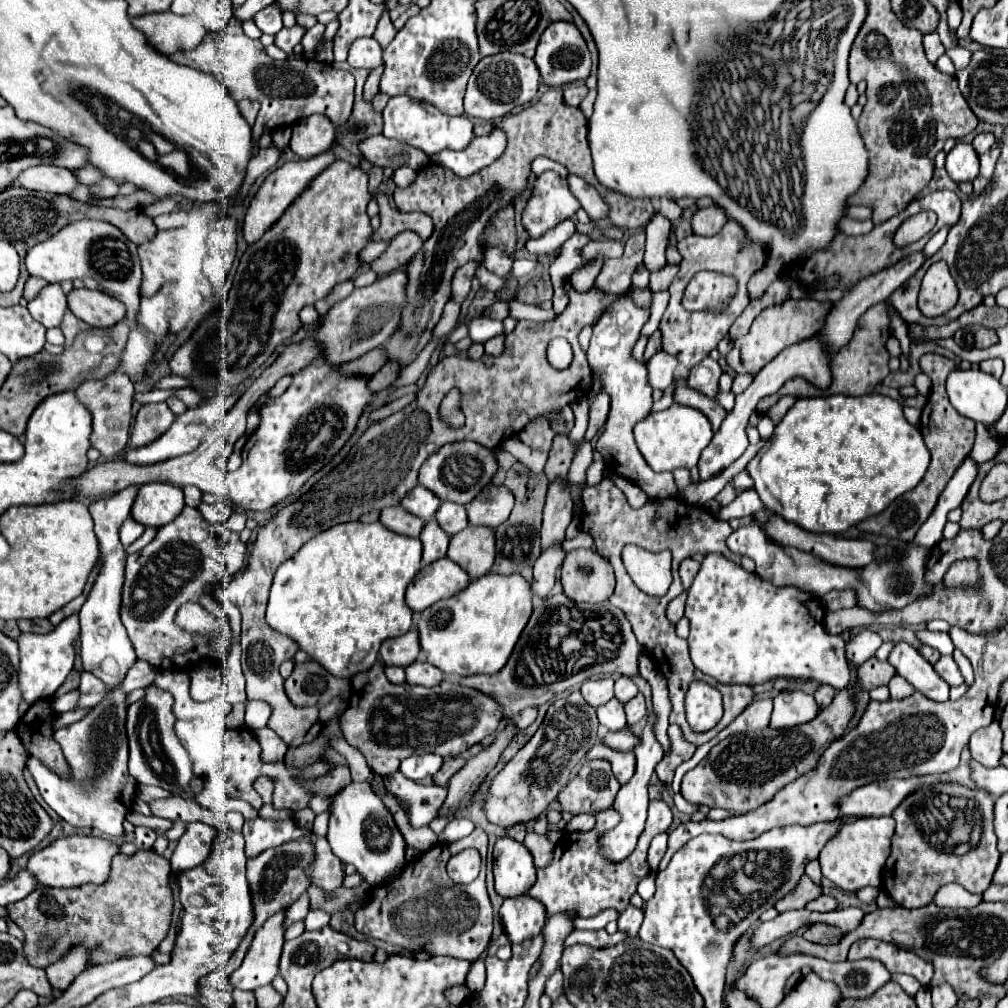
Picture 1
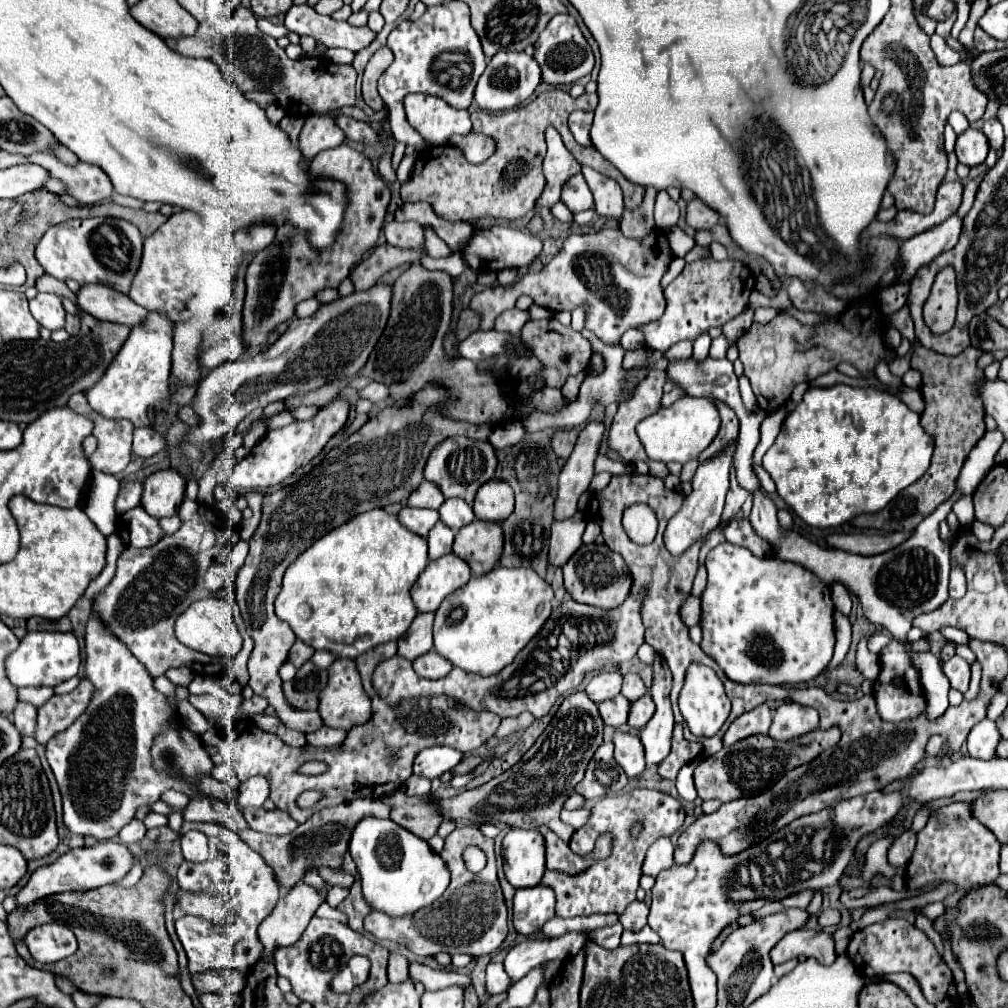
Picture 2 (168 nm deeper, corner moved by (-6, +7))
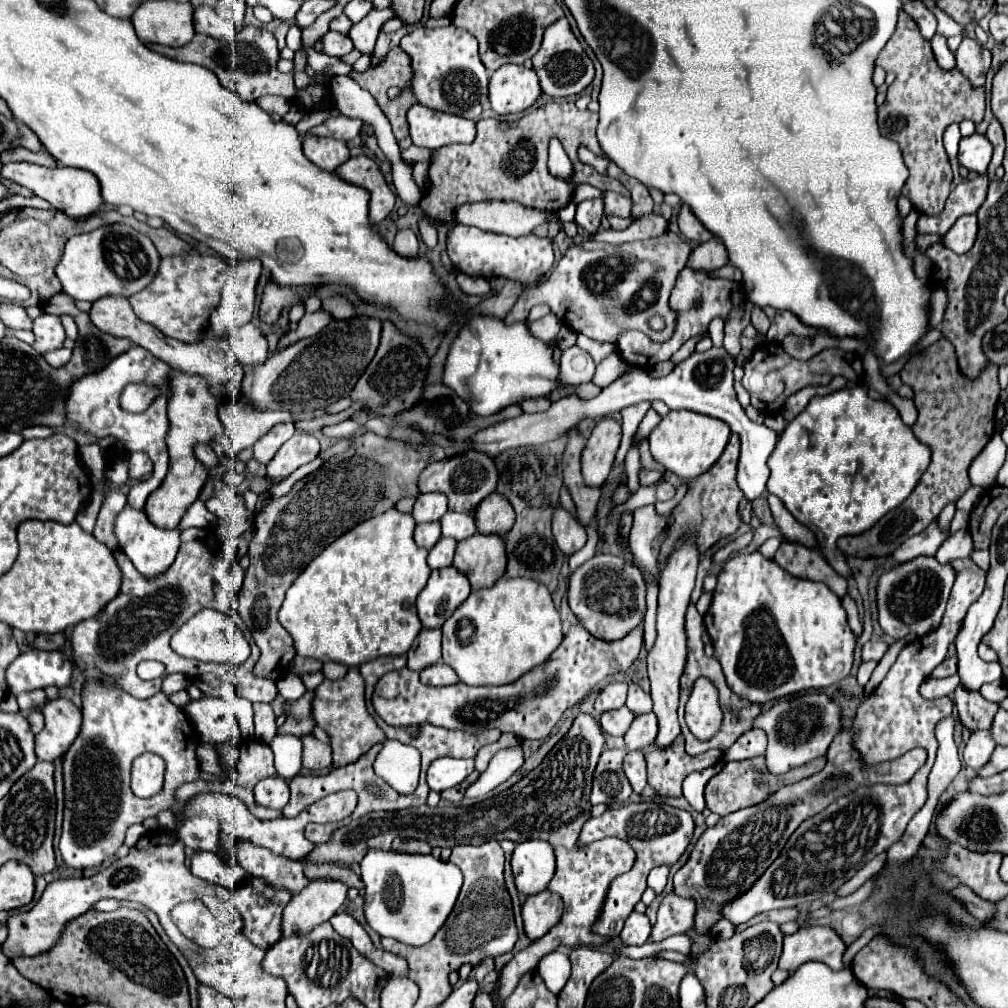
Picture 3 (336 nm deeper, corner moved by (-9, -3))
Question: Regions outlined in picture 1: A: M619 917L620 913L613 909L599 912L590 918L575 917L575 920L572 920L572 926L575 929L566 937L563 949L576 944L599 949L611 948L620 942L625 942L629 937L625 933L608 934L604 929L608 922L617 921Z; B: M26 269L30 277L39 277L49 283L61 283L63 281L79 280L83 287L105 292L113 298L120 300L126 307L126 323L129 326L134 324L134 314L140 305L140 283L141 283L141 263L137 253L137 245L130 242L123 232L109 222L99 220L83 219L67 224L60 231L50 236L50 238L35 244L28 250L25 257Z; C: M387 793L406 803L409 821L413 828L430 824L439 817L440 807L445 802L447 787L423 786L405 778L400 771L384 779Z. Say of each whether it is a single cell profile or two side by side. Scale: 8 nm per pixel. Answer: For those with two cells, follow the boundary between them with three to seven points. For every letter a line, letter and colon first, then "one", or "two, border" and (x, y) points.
A: two, border (575, 929), (589, 930), (603, 929)
B: one
C: one

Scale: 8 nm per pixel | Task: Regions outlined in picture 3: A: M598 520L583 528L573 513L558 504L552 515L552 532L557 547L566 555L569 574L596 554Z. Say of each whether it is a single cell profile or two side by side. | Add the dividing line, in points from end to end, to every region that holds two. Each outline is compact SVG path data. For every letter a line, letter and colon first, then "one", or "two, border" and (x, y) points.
A: two, border (586, 528), (586, 541), (567, 559)

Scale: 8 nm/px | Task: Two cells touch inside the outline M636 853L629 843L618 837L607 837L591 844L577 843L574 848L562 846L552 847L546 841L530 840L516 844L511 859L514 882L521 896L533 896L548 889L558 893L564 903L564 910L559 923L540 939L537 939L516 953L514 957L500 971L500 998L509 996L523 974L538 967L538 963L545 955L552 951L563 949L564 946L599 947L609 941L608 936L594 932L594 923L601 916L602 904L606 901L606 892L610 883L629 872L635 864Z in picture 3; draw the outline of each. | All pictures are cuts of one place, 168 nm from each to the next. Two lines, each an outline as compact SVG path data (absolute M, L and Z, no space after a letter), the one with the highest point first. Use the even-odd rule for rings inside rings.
M607 837L594 841L591 844L577 843L574 848L562 846L554 847L556 857L556 873L551 879L548 891L558 893L564 903L564 910L559 923L540 939L537 939L516 953L514 957L500 971L500 998L509 996L523 974L531 972L538 967L538 963L545 955L552 951L563 949L564 946L591 946L599 947L609 941L608 936L599 935L594 932L594 923L601 916L602 904L606 901L606 892L609 891L610 883L629 872L633 868L636 853L629 843L618 837Z
M546 841L516 844L511 859L514 882L521 896L533 896L548 889L556 873L554 848Z

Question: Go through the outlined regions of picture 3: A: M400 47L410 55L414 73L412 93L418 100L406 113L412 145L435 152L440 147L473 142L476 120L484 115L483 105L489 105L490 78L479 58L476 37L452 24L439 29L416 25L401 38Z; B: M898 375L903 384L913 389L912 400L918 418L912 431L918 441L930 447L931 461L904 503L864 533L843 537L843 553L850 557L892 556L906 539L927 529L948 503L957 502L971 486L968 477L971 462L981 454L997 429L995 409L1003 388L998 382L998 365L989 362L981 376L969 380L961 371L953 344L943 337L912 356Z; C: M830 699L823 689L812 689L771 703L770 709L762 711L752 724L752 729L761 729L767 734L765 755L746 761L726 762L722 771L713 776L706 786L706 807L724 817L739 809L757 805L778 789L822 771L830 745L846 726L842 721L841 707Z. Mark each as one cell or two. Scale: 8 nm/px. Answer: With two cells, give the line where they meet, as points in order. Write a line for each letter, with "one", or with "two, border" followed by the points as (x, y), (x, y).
A: two, border (418, 103), (435, 110), (446, 111), (475, 120)
B: one
C: two, border (764, 756), (763, 760), (766, 768), (772, 773), (782, 773), (809, 760), (825, 756)

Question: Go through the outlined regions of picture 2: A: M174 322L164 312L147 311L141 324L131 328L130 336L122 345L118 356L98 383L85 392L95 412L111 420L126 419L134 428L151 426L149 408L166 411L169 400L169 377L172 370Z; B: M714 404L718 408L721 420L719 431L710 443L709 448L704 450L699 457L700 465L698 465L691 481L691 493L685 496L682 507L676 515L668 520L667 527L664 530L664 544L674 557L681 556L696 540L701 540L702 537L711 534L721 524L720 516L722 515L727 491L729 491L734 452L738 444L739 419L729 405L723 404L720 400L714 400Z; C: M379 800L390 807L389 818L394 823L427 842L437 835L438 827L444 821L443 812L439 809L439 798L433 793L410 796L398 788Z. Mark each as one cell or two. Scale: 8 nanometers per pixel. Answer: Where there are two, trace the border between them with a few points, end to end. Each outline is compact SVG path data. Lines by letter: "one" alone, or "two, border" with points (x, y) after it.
A: one
B: two, border (736, 438), (730, 440), (718, 452), (700, 462)
C: one

